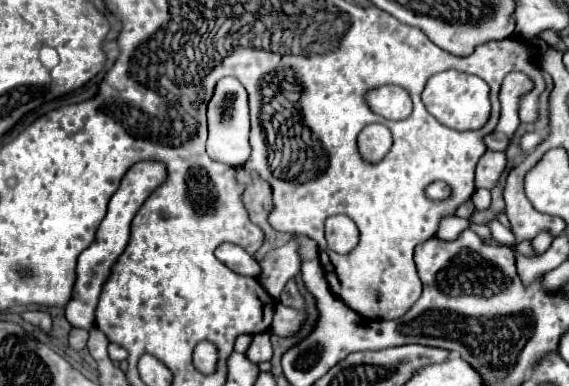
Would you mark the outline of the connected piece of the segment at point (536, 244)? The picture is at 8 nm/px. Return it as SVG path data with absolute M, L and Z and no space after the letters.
M542 231L536 239L532 239L532 249L540 255L540 253L544 253L548 247L550 247L550 243L552 243L552 235L550 233L546 233L546 231Z

